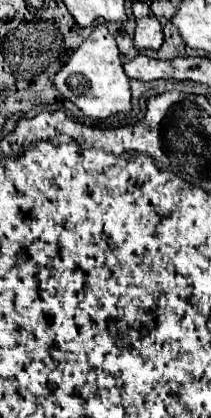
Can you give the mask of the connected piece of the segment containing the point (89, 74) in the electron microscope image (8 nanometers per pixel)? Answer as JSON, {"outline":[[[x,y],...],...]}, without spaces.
{"outline":[[[96,25],[90,37],[70,55],[70,59],[60,67],[52,79],[58,93],[72,101],[84,115],[94,119],[104,119],[114,113],[130,111],[130,79],[126,77],[120,61],[116,41],[110,37],[106,25]]]}

